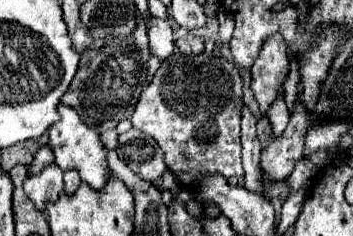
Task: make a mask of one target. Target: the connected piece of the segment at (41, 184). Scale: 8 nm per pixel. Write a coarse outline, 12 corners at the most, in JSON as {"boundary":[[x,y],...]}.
{"boundary":[[51,163],[23,183],[41,211],[63,191],[63,171]]}

